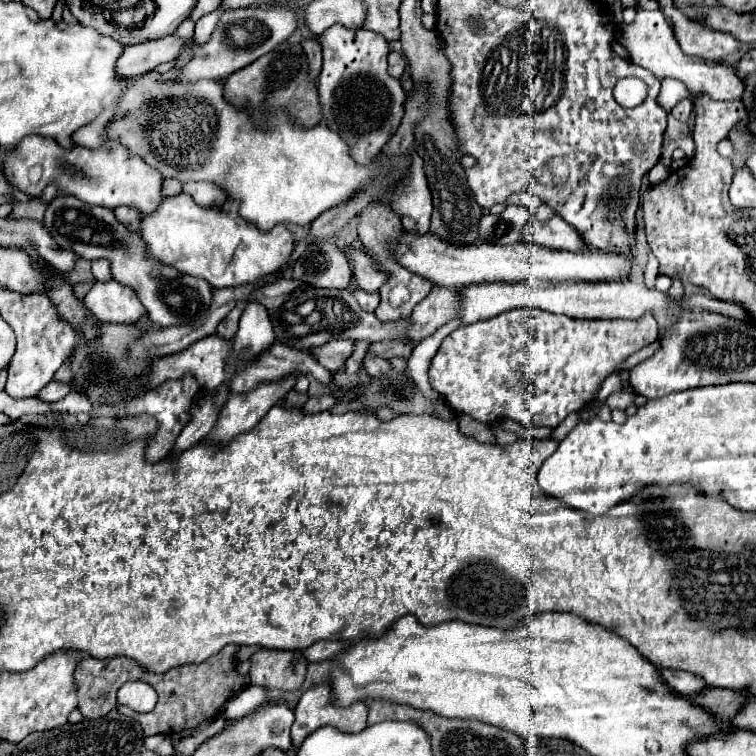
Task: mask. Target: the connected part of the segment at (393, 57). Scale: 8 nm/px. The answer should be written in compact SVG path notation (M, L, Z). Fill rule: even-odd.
M391 52L389 54L389 74L391 76L401 78L405 66L407 66L407 62L405 62L405 56L403 54L399 54L399 52Z

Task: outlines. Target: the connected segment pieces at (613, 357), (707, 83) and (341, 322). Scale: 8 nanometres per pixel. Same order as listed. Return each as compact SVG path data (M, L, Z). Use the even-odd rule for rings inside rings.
M523 306L519 310L509 310L495 318L453 330L431 360L429 382L431 388L445 402L449 402L457 414L465 412L483 424L511 418L527 428L553 428L571 412L587 406L599 390L603 378L611 374L623 358L647 344L653 344L657 338L659 328L651 314L643 314L639 320L577 320Z
M637 10L637 16L631 24L621 24L617 32L619 44L627 50L629 58L651 70L651 74L657 74L657 78L677 78L687 84L691 98L699 94L709 94L713 100L729 100L727 88L733 88L733 98L741 98L743 94L743 80L735 74L735 66L727 66L721 62L703 60L697 56L687 56L679 50L679 44L673 36L669 20L663 16L661 10L649 12L649 10Z
M281 278L273 284L253 290L249 302L259 302L267 308L269 318L275 326L277 342L301 350L309 350L311 346L323 346L333 338L351 338L351 340L365 338L371 342L381 342L391 338L407 340L405 332L409 320L379 324L375 314L361 310L361 306L355 302L355 296L349 290L321 290L293 278Z

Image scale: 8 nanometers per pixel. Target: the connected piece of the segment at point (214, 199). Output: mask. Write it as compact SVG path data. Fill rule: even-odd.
M203 181L183 184L183 192L191 195L200 206L218 206L226 199L222 189Z

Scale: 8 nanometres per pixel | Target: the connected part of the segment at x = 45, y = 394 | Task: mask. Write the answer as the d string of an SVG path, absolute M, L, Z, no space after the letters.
M51 380L45 388L43 388L43 392L37 396L37 398L41 398L41 400L47 400L47 402L55 402L55 400L61 400L61 398L65 398L67 394L69 394L69 390L73 390L73 382L59 382L59 380Z

